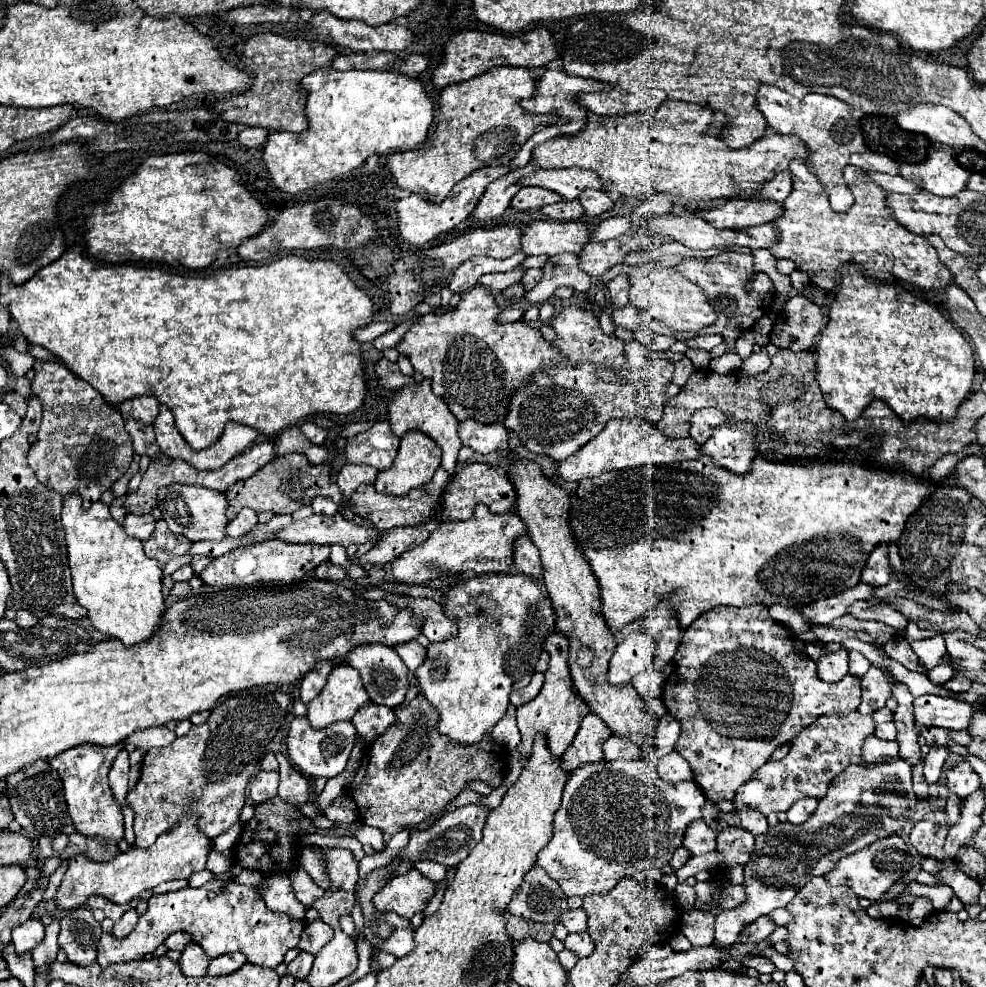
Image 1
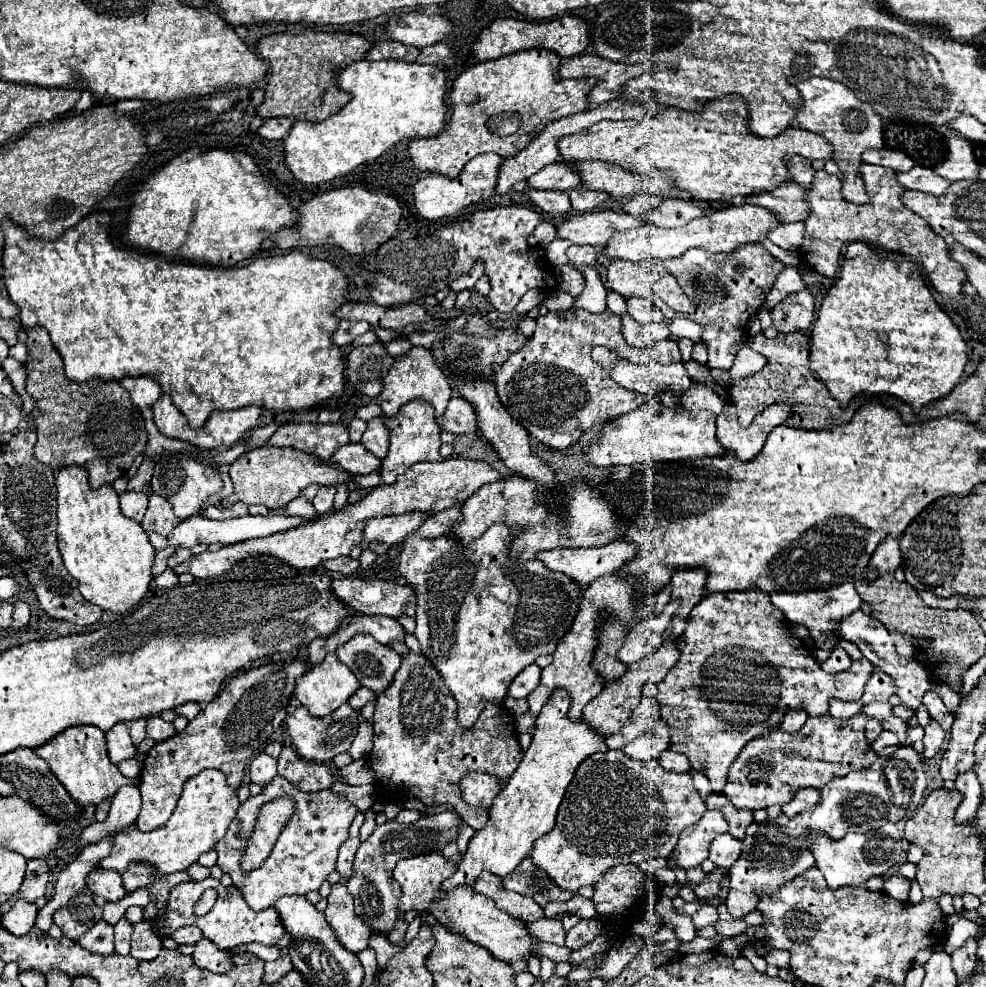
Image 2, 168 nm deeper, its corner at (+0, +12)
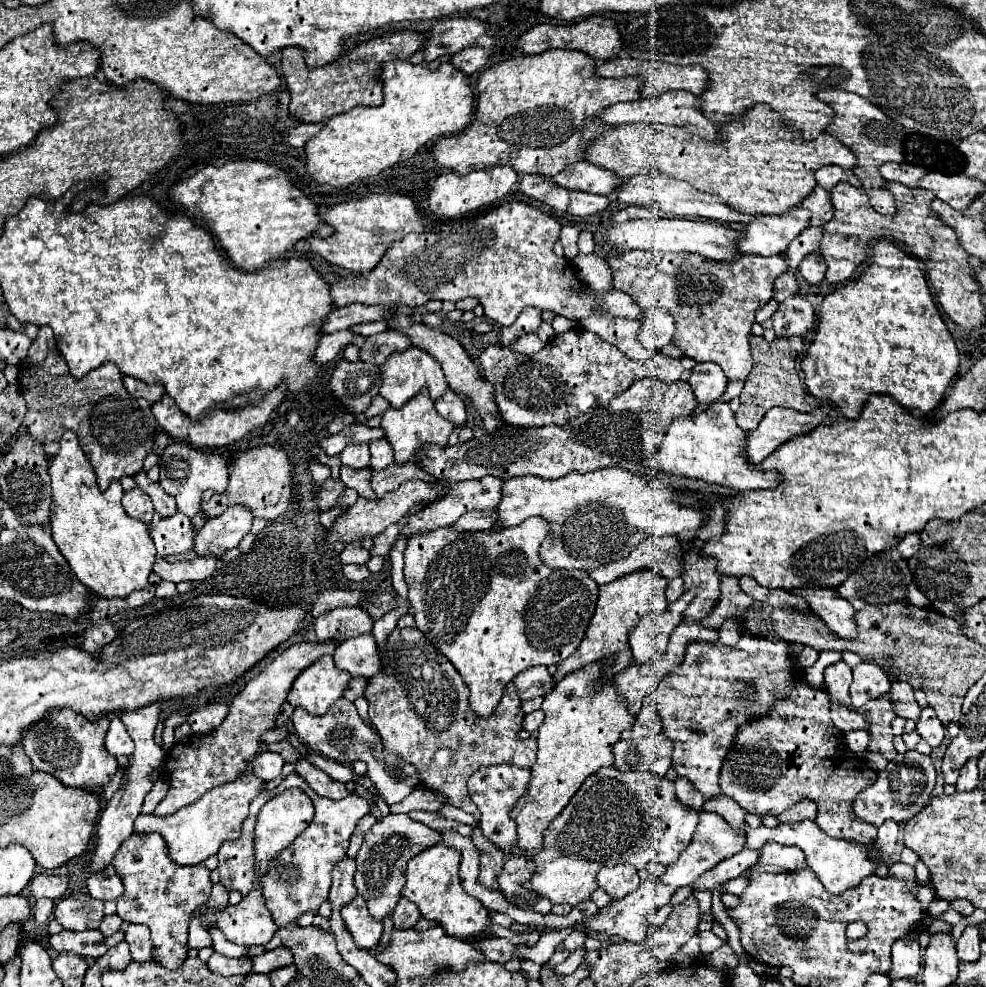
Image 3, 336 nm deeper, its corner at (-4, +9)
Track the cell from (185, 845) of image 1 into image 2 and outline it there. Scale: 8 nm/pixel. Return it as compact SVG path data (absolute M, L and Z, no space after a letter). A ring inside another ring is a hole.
M205 769L203 773L185 783L181 799L165 825L153 831L141 831L137 829L137 825L129 825L127 829L119 831L111 855L105 857L99 867L123 873L131 861L147 861L157 869L159 875L169 875L187 869L199 859L201 853L211 851L215 843L227 833L227 827L235 817L237 807L237 789L227 785L227 779L221 771Z

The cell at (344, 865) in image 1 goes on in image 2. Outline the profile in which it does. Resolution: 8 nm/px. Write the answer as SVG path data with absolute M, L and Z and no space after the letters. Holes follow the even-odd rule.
M359 811L357 815L355 815L355 819L353 819L353 825L351 825L351 829L349 829L349 839L341 845L341 849L339 849L339 859L337 859L337 871L347 879L349 875L351 875L351 865L353 865L353 859L355 859L355 853L357 853L357 849L359 849L359 829L361 829L361 825L363 825L363 821L365 821L365 817L363 817L363 813Z

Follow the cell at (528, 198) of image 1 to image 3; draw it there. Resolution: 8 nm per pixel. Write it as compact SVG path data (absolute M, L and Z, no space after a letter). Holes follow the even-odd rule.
M589 162L569 164L551 180L557 186L567 190L581 190L581 192L593 192L593 194L611 194L611 190L619 188L621 184L621 178L617 178L611 170L599 168Z

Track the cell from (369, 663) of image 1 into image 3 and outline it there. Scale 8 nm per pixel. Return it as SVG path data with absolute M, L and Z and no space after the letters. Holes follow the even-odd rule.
M361 634L337 644L333 658L341 670L347 670L351 676L363 676L367 680L381 670L379 650L371 634Z

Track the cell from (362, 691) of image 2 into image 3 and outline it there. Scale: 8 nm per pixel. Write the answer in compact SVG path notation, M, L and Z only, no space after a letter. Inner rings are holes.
M353 678L353 682L349 682L349 690L345 690L345 698L349 702L355 702L357 698L365 696L365 688L367 688L365 678Z

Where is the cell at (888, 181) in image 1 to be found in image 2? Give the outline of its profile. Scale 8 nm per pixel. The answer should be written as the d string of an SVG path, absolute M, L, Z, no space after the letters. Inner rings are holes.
M913 167L907 173L897 173L897 179L903 187L907 189L915 189L915 191L923 191L929 195L945 195L945 191L949 189L949 181L941 179L941 175L937 175L933 169L929 167Z

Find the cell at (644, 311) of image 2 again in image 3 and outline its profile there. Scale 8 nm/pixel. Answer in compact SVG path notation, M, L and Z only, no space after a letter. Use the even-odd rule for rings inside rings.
M505 202L493 212L461 224L457 228L447 228L441 232L421 232L421 234L409 234L399 242L393 242L381 262L367 274L367 276L349 276L349 278L337 278L337 282L331 284L331 298L333 306L347 306L353 302L375 306L375 304L387 304L387 306L423 306L429 300L451 300L457 302L465 296L475 296L485 308L485 316L499 326L505 327L517 320L517 314L525 306L535 306L539 310L551 310L555 314L561 314L571 320L581 320L585 314L591 314L593 308L607 310L613 316L623 318L643 318L645 310L629 296L619 290L609 290L605 294L595 294L589 288L581 284L581 280L575 276L575 270L567 258L557 258L553 254L553 244L559 238L561 224L543 214L541 210L527 206L523 202Z

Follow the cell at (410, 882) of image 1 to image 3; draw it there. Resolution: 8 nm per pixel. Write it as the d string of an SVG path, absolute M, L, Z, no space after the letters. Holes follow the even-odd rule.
M437 844L437 846L431 846L429 850L423 850L421 854L417 854L417 858L413 858L407 864L407 870L405 870L407 884L403 886L401 894L413 904L417 904L423 918L439 922L443 930L453 938L461 938L461 940L491 938L487 930L493 924L493 918L477 898L469 896L463 890L463 880L459 876L459 862L461 862L461 852L455 848Z

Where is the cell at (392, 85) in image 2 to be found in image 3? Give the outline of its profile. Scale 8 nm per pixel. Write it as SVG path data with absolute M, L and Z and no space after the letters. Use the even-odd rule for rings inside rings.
M391 60L381 66L381 84L383 84L383 104L375 108L367 106L355 106L353 110L333 116L325 122L323 130L315 134L305 144L305 156L307 156L307 172L309 176L319 184L329 184L335 188L349 186L357 180L369 178L377 172L381 172L387 166L393 166L397 162L407 160L413 156L421 146L449 136L453 132L463 130L471 122L473 112L473 90L469 86L467 76L451 66L449 62L443 62L437 70L429 70L425 64L411 64L407 60Z

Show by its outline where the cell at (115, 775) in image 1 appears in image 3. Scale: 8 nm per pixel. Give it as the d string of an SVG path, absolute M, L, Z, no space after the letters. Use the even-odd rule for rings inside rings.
M113 718L111 720L111 728L107 732L107 738L105 738L105 748L109 754L113 756L131 756L133 754L133 740L131 736L127 734L125 730L125 724L119 720L119 718Z

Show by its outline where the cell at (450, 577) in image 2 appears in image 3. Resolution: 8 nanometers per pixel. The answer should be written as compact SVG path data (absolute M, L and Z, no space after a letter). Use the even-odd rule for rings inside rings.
M535 516L535 518L527 518L525 522L521 522L519 526L513 526L513 528L499 528L499 530L489 530L489 532L463 532L463 534L453 534L453 530L441 528L441 530L433 530L433 534L423 534L423 536L407 540L405 570L403 572L405 572L405 582L409 586L409 604L411 604L411 610L413 610L415 624L425 634L425 638L429 642L433 642L433 646L457 668L457 672L461 674L461 678L469 686L471 710L479 718L489 718L495 712L495 708L497 708L497 704L503 696L503 688L525 668L531 668L531 666L537 666L537 664L551 666L551 664L559 664L561 660L569 658L577 650L577 646L581 642L581 636L585 634L587 624L593 616L599 588L589 578L589 574L583 572L583 570L553 570L539 560L539 546L545 540L547 532L549 532L549 522Z

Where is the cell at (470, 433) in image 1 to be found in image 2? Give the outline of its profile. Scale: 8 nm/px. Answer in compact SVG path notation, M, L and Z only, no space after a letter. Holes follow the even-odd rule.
M459 395L451 397L443 417L441 417L441 429L447 433L455 433L455 435L463 435L467 431L475 431L477 427L477 419L475 419L475 411L473 405L465 399L461 399Z

